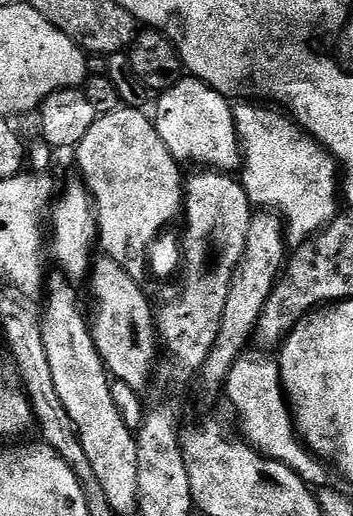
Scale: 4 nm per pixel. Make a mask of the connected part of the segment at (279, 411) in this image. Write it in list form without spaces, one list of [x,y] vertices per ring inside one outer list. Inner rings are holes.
[[[244,356],[229,371],[225,382],[225,397],[231,400],[231,405],[239,416],[238,428],[247,444],[263,456],[287,465],[312,487],[328,484],[327,473],[323,470],[324,462],[316,458],[295,432],[295,423],[279,378],[278,360]]]

